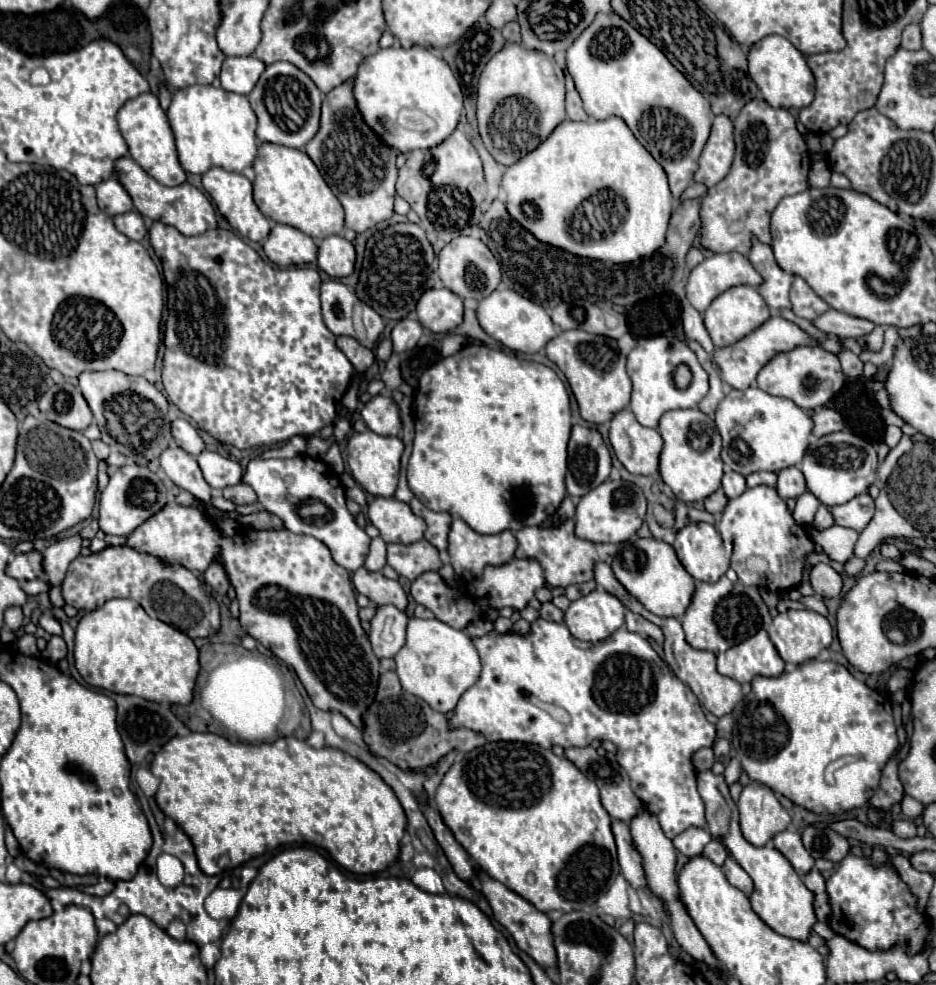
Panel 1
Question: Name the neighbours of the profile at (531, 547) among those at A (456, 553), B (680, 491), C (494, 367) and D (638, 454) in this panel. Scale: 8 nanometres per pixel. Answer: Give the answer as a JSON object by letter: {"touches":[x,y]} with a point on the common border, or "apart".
{"A":{"touches":[517,544]},"B":"apart","C":{"touches":[527,526]},"D":"apart"}

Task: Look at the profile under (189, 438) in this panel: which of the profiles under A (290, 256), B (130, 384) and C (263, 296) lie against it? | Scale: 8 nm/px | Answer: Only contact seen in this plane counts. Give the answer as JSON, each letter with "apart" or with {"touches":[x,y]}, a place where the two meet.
{"A":"apart","B":{"touches":[171,430]},"C":{"touches":[192,423]}}

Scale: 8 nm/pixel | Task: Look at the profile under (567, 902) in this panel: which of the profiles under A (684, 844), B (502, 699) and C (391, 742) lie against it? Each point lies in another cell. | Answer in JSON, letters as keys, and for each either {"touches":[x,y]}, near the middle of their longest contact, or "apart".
{"A":"apart","B":{"touches":[521,742]},"C":{"touches":[474,748]}}

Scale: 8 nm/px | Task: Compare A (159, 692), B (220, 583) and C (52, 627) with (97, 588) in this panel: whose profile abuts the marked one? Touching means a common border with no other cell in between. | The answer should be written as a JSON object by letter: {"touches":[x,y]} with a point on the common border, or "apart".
{"A":{"touches":[147,614]},"B":{"touches":[207,585]},"C":"apart"}

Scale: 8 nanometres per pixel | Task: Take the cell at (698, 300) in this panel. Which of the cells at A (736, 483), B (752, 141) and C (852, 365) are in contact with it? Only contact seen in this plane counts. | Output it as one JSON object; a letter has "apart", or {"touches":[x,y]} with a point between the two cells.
{"A":"apart","B":{"touches":[730,251]},"C":"apart"}

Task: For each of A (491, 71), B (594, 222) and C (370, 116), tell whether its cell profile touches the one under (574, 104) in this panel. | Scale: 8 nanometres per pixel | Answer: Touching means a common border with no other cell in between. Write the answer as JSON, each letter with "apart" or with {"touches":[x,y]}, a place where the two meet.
{"A":{"touches":[564,97]},"B":{"touches":[578,121]},"C":"apart"}

